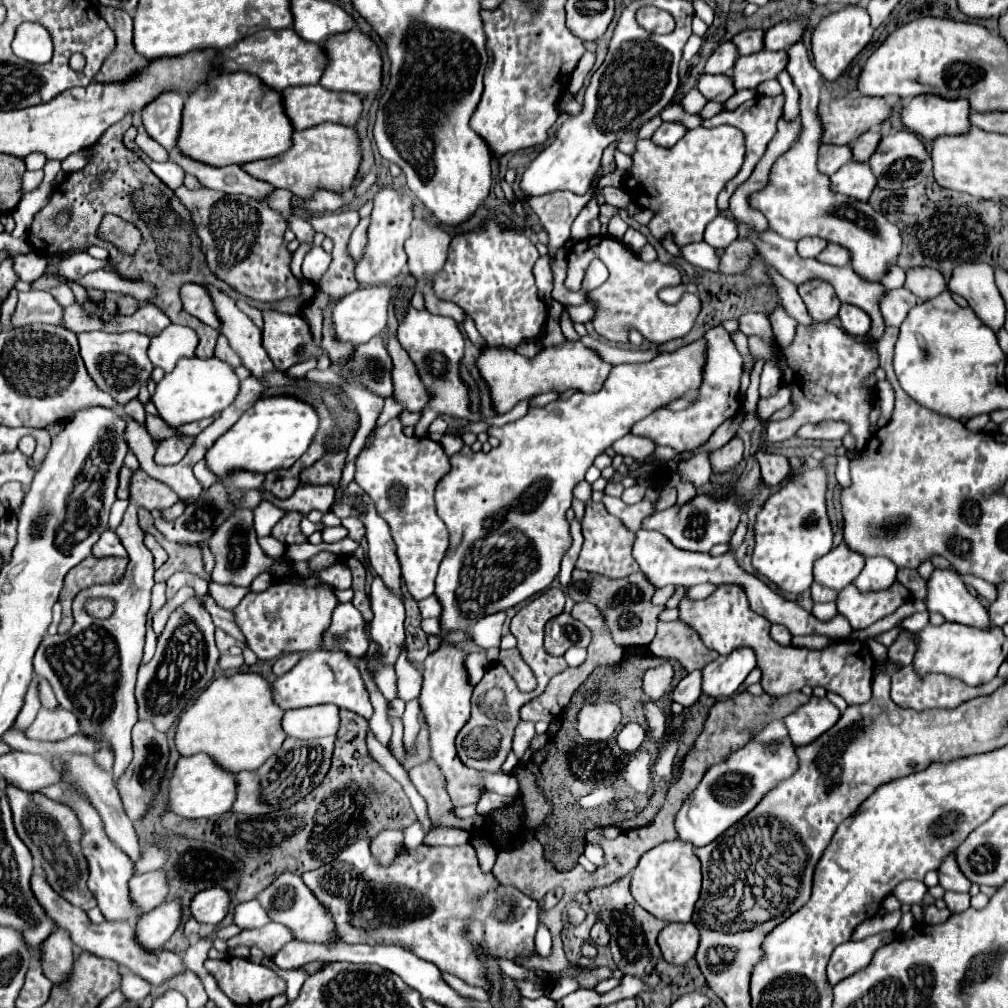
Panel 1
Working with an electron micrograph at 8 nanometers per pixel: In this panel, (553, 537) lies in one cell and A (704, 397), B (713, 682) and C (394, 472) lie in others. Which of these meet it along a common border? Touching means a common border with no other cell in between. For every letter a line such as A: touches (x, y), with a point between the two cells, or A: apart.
A: touches (703, 364)
B: apart
C: touches (443, 523)

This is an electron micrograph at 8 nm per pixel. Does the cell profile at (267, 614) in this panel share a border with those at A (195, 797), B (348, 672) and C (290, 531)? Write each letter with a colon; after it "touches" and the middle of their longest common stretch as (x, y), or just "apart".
A: apart
B: touches (311, 650)
C: apart

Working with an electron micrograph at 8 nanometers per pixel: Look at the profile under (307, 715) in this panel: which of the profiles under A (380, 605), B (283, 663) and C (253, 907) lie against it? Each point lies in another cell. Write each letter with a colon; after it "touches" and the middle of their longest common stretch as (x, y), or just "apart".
A: apart
B: apart
C: apart

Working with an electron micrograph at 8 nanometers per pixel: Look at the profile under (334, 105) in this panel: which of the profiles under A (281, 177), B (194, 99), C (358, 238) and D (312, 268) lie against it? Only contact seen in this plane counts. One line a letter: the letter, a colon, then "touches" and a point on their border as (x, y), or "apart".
A: touches (324, 122)
B: touches (285, 112)
C: apart
D: apart

